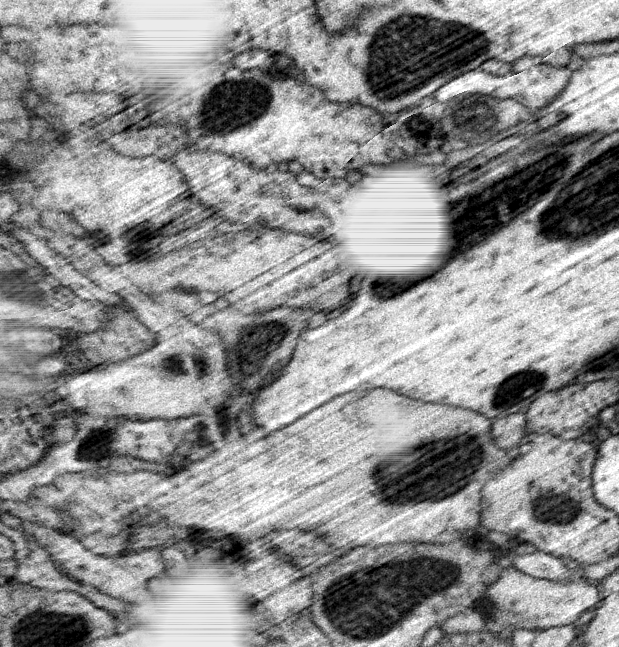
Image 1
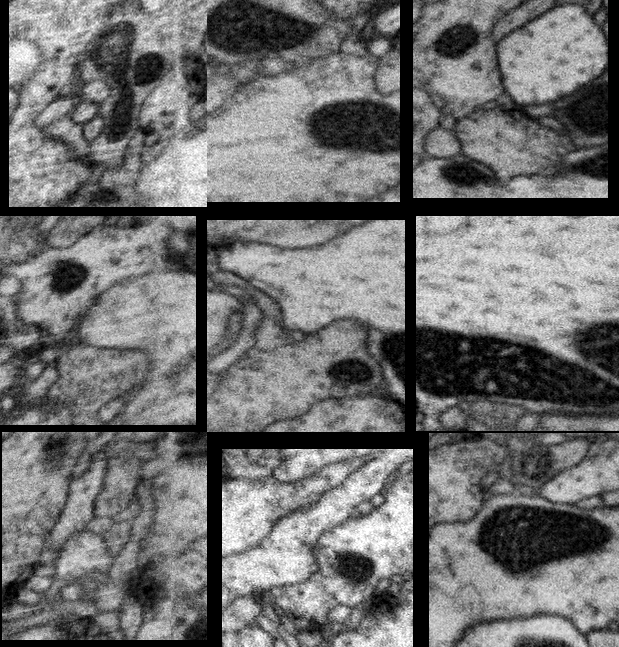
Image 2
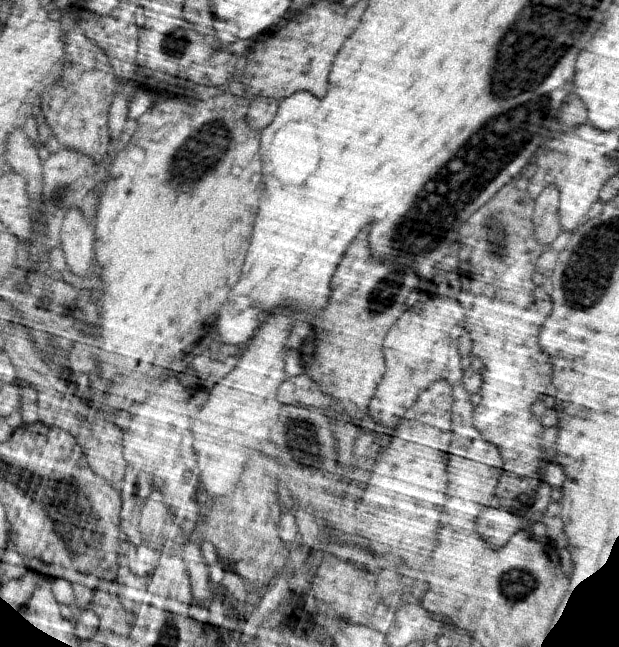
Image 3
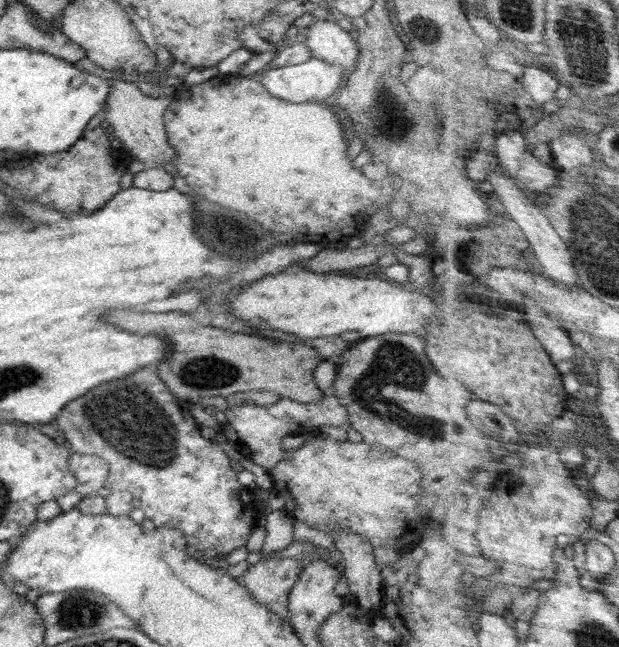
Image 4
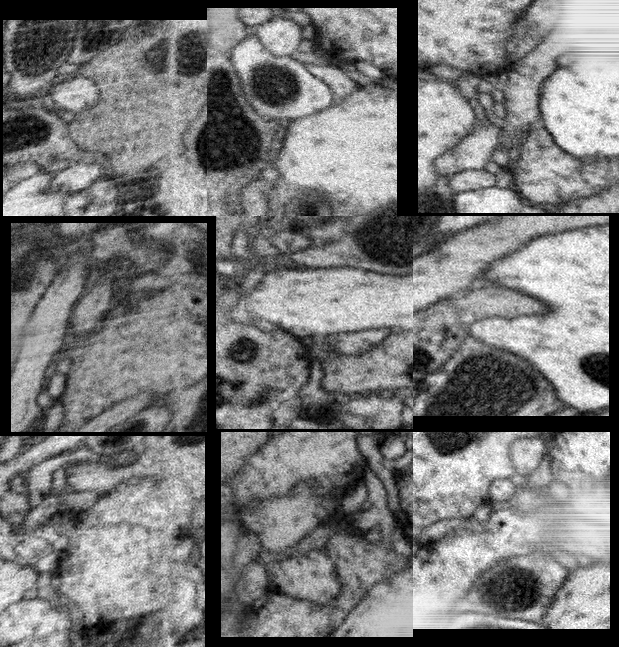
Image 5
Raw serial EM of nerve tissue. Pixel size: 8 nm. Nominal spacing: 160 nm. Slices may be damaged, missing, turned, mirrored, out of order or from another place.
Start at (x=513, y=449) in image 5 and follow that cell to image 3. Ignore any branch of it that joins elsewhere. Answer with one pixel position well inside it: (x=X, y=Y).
(x=547, y=228)

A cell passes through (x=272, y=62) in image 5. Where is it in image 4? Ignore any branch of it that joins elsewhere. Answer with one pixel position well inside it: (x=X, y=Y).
(x=315, y=80)

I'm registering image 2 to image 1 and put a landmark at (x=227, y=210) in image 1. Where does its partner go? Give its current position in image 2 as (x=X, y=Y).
(x=299, y=476)

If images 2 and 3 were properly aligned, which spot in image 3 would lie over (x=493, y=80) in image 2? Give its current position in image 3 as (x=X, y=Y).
(x=227, y=36)

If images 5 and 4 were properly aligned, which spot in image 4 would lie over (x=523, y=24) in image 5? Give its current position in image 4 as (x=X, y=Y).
(x=100, y=28)

